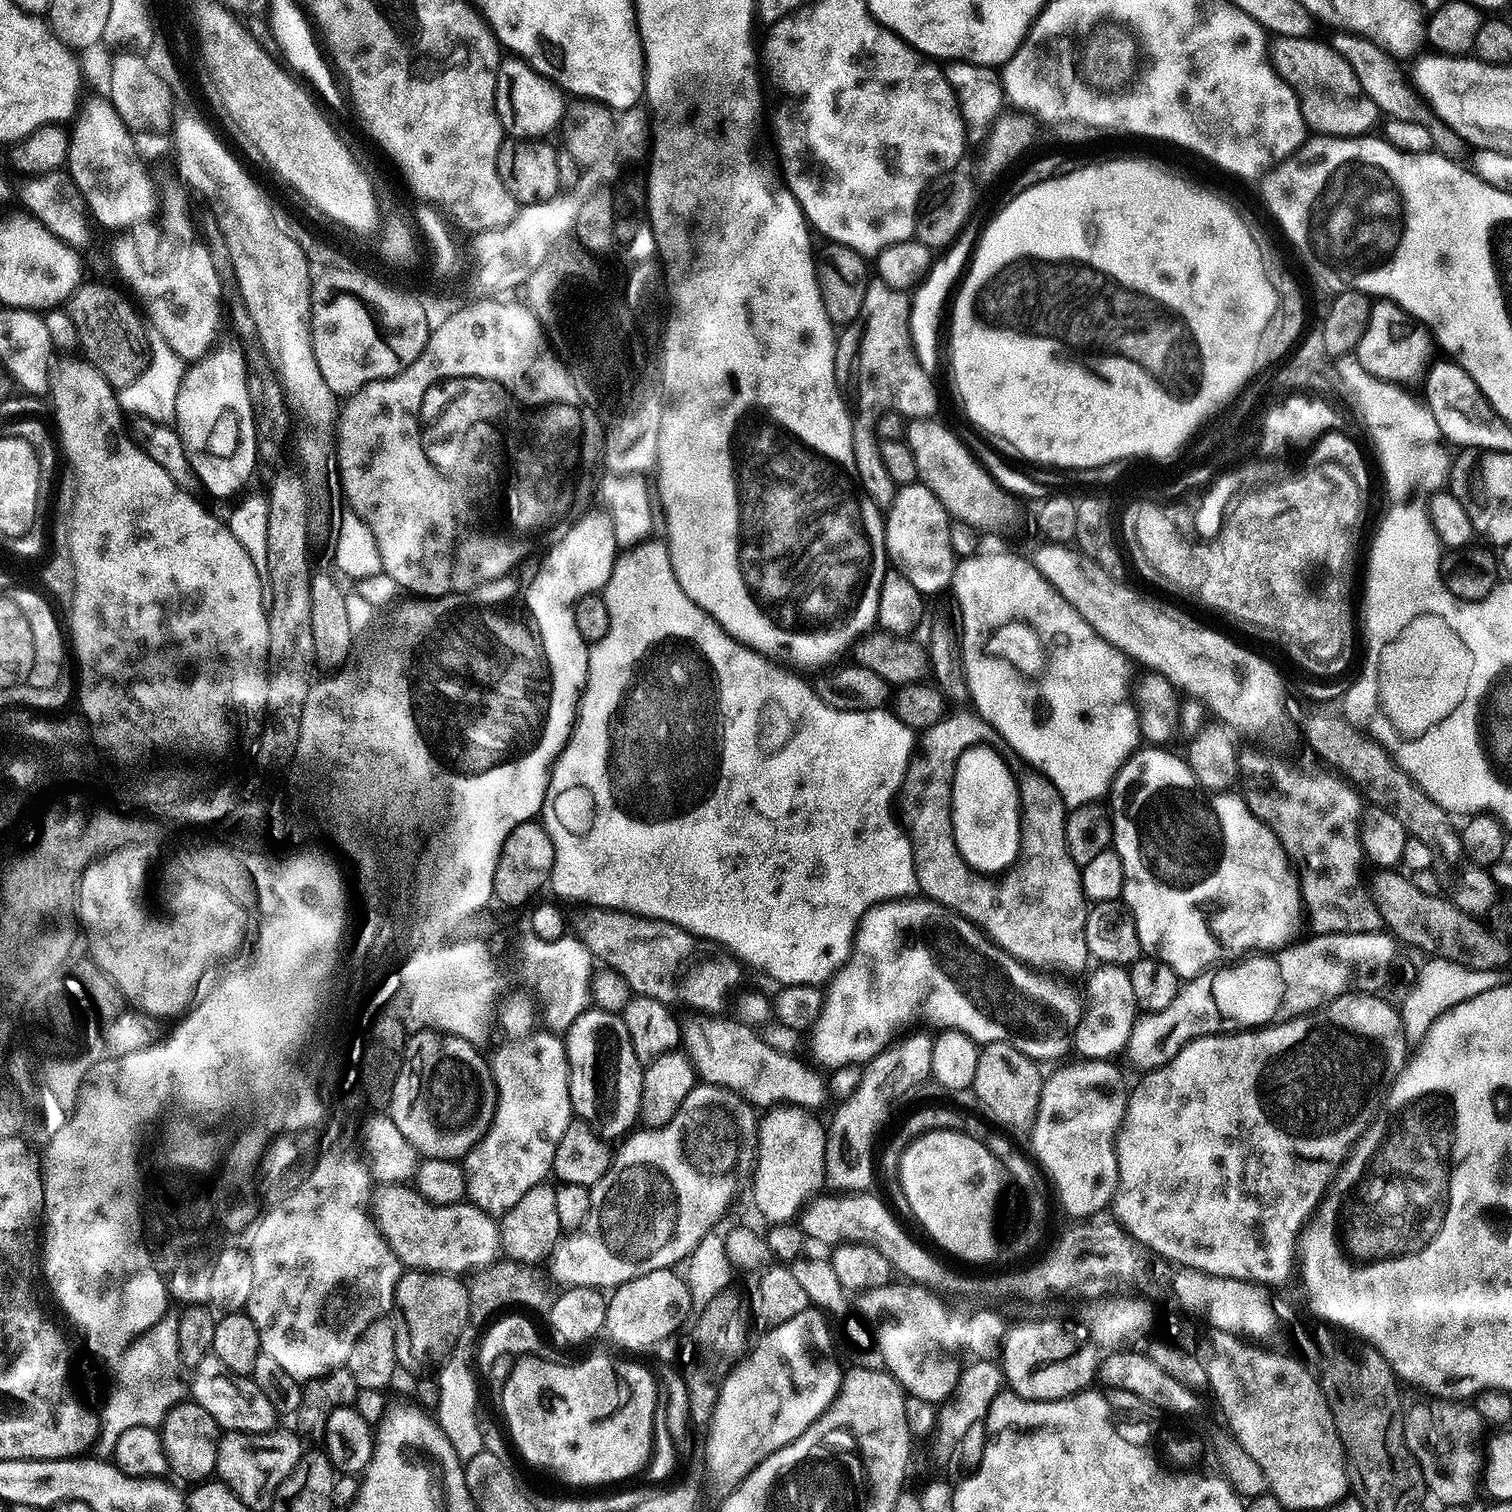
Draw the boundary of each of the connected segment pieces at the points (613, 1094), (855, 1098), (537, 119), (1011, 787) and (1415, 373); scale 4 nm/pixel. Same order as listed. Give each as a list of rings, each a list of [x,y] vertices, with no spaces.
[[[585,1007],[566,1031],[566,1047],[573,1113],[609,1142],[615,1141],[615,1136],[627,1137],[640,1120],[644,1068],[634,1054],[623,1015]]]
[[[927,1031],[924,1032],[916,1032],[913,1036],[905,1035],[903,1038],[897,1039],[875,1058],[867,1061],[863,1065],[861,1081],[858,1082],[857,1088],[849,1097],[835,1105],[836,1113],[833,1114],[832,1121],[827,1121],[825,1138],[825,1178],[829,1185],[833,1184],[836,1187],[833,1189],[844,1194],[855,1194],[867,1192],[873,1187],[871,1185],[872,1151],[876,1148],[876,1135],[883,1130],[884,1123],[887,1122],[888,1115],[892,1112],[892,1104],[898,1103],[907,1092],[914,1091],[924,1079],[927,1081],[932,1075],[930,1054],[932,1053],[933,1037]]]
[[[512,54],[501,59],[500,69],[496,72],[496,113],[500,119],[500,124],[509,137],[544,138],[549,135],[547,132],[555,133],[560,127],[560,120],[564,117],[565,107],[565,93],[540,74],[538,70],[531,68],[523,58]]]
[[[975,744],[955,764],[951,826],[955,845],[969,868],[985,875],[1007,871],[1020,852],[1020,790],[1016,776],[993,745]]]
[[[1380,298],[1372,305],[1366,334],[1362,334],[1354,355],[1371,376],[1408,386],[1411,385],[1411,380],[1416,380],[1419,376],[1421,379],[1428,372],[1434,360],[1432,348],[1434,349],[1434,337],[1429,329],[1409,312],[1399,308],[1393,300]]]

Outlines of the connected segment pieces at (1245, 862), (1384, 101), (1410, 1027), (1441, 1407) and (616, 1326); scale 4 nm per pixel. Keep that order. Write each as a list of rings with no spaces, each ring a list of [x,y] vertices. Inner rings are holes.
[[[1144,746],[1139,750],[1132,753],[1128,757],[1127,762],[1123,764],[1120,768],[1120,772],[1116,775],[1114,781],[1115,787],[1120,788],[1132,788],[1132,797],[1129,798],[1128,804],[1124,800],[1120,800],[1116,805],[1111,805],[1110,811],[1112,813],[1112,842],[1111,847],[1118,854],[1118,858],[1122,858],[1122,870],[1124,871],[1124,895],[1122,897],[1122,903],[1125,908],[1131,912],[1132,917],[1134,918],[1134,926],[1138,930],[1138,942],[1140,943],[1141,949],[1149,956],[1155,956],[1156,959],[1166,962],[1174,974],[1178,974],[1181,978],[1181,981],[1187,982],[1193,980],[1196,976],[1202,975],[1203,972],[1209,971],[1213,966],[1223,965],[1225,962],[1235,961],[1237,958],[1243,957],[1245,954],[1255,953],[1257,950],[1279,950],[1285,946],[1291,945],[1293,941],[1297,939],[1296,931],[1300,928],[1300,920],[1302,924],[1302,917],[1305,915],[1304,911],[1304,902],[1302,899],[1302,893],[1300,891],[1300,877],[1292,863],[1288,859],[1286,850],[1278,842],[1278,838],[1274,834],[1274,830],[1270,830],[1270,826],[1266,822],[1262,822],[1253,814],[1250,810],[1250,806],[1245,802],[1243,795],[1237,794],[1235,796],[1235,791],[1229,790],[1227,792],[1209,792],[1197,785],[1194,774],[1190,770],[1187,759],[1183,755],[1175,756],[1172,752],[1167,752],[1169,749],[1164,746]],[[1132,812],[1140,812],[1136,816],[1136,836],[1140,839],[1140,844],[1132,844]]]
[[[1340,30],[1336,37],[1331,37],[1330,43],[1334,51],[1342,54],[1342,58],[1346,58],[1346,62],[1350,62],[1350,70],[1354,70],[1362,90],[1377,104],[1385,117],[1421,123],[1429,130],[1431,143],[1443,155],[1449,156],[1451,160],[1455,161],[1461,159],[1460,155],[1466,150],[1465,140],[1436,116],[1424,97],[1410,83],[1406,72],[1400,69],[1401,61],[1397,57],[1392,56],[1384,48],[1379,48],[1378,45],[1370,42],[1364,36],[1358,36],[1347,30]]]
[[[1437,958],[1424,961],[1424,969],[1420,972],[1416,986],[1405,996],[1404,1001],[1398,1004],[1404,1037],[1410,1046],[1420,1044],[1433,1022],[1446,1014],[1446,1010],[1474,998],[1474,994],[1486,994],[1486,990],[1494,990],[1502,983],[1501,973],[1494,969],[1470,969],[1458,962]]]
[[[1420,1398],[1417,1404],[1408,1404],[1404,1413],[1404,1437],[1410,1454],[1422,1470],[1424,1486],[1429,1497],[1441,1500],[1444,1504],[1468,1504],[1476,1496],[1477,1486],[1482,1480],[1482,1456],[1476,1453],[1472,1443],[1486,1431],[1484,1419],[1471,1403],[1439,1398]]]
[[[663,1268],[650,1274],[642,1274],[620,1285],[607,1297],[606,1336],[620,1348],[640,1352],[668,1340],[693,1315],[689,1282],[679,1271]]]

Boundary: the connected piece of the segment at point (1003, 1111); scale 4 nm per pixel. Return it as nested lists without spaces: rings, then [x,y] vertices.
[[[995,1040],[993,1044],[983,1045],[980,1049],[971,1091],[976,1092],[981,1106],[989,1112],[987,1115],[996,1116],[997,1125],[1005,1124],[1000,1125],[1005,1129],[1027,1129],[1035,1120],[1036,1111],[1040,1109],[1040,1095],[1044,1085],[1044,1076],[1040,1068],[1041,1065],[1037,1061],[1022,1054],[1022,1050],[1018,1050],[1014,1045],[1007,1044],[1005,1040]]]

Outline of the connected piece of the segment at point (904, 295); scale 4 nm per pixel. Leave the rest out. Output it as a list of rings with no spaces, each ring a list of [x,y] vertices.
[[[872,278],[868,281],[868,293],[864,299],[864,311],[862,325],[864,324],[864,333],[860,336],[860,357],[856,360],[856,408],[855,416],[852,421],[852,434],[857,441],[863,442],[867,438],[868,432],[870,436],[870,430],[875,429],[876,421],[884,412],[899,412],[901,416],[905,418],[932,418],[937,415],[936,412],[936,388],[932,385],[933,377],[919,364],[919,359],[916,356],[916,352],[913,348],[911,338],[911,306],[912,302],[908,292],[894,292],[890,286],[886,286],[886,282],[882,282],[878,278]]]

